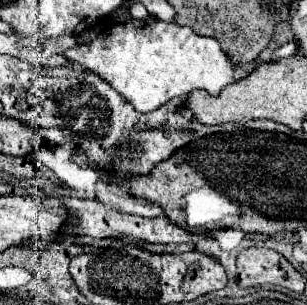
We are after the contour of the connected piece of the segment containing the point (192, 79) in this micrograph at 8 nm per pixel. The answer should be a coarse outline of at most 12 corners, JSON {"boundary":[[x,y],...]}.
{"boundary":[[155,17],[65,57],[151,113],[235,83],[215,39]]}

